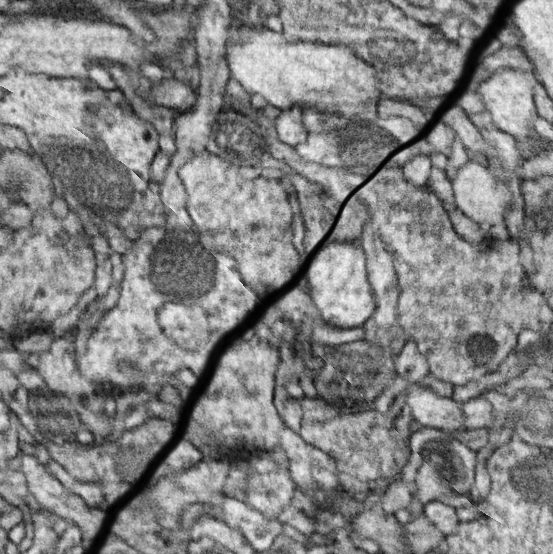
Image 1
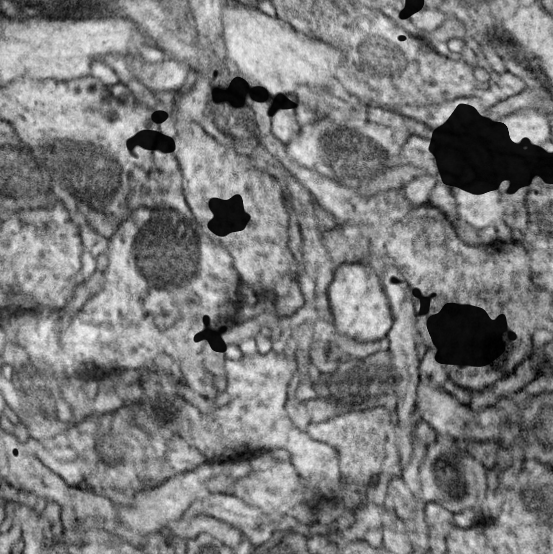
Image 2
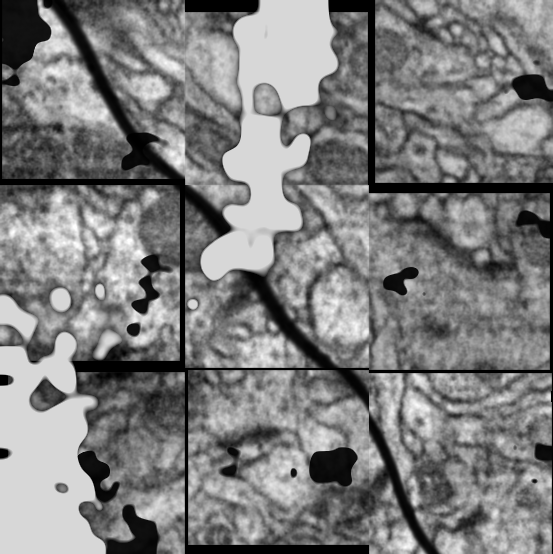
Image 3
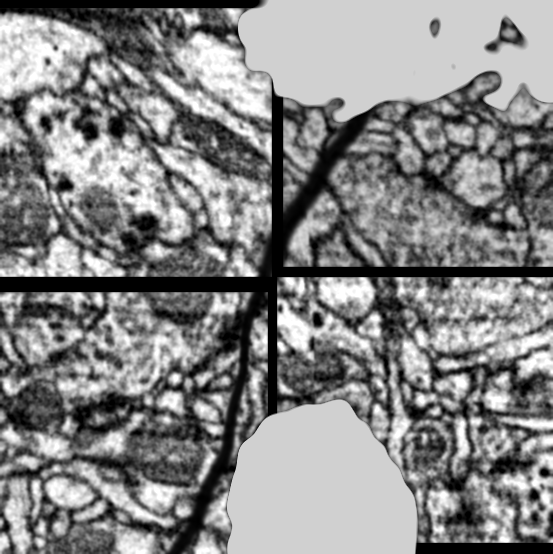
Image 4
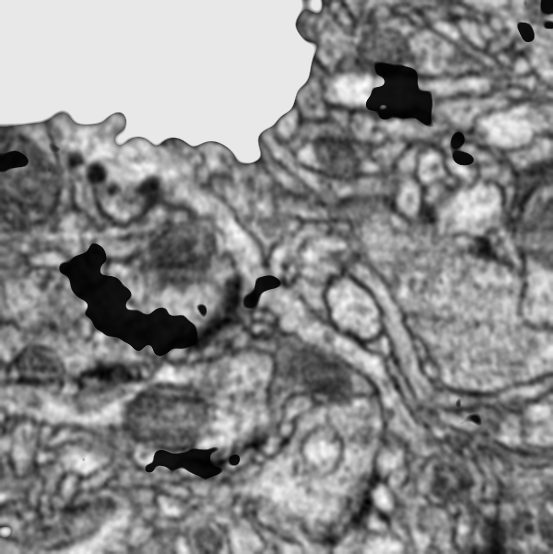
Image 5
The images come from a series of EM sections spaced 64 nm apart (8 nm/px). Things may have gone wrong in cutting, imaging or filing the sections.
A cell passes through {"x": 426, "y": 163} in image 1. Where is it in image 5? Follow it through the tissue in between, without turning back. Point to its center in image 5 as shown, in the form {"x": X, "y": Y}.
{"x": 408, "y": 197}

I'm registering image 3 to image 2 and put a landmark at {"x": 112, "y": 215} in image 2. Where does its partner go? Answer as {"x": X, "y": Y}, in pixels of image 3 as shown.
{"x": 116, "y": 195}

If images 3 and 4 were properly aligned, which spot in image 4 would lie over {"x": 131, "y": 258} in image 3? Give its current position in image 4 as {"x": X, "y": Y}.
{"x": 131, "y": 311}

